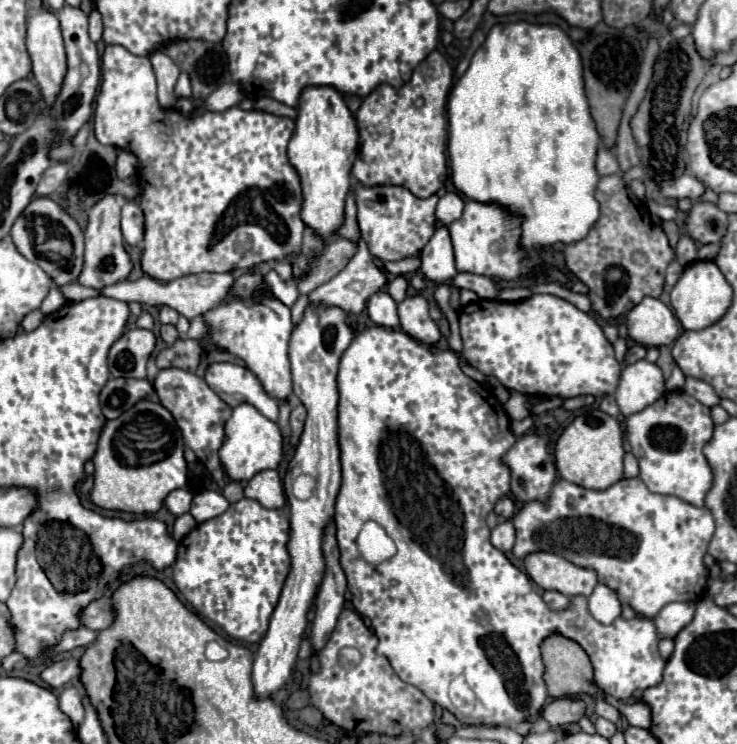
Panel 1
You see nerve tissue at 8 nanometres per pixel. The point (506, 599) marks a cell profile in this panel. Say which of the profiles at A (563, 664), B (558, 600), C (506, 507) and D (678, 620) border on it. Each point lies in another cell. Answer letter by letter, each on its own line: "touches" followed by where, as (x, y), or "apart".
A: touches (583, 651)
B: touches (550, 607)
C: touches (498, 499)
D: touches (655, 628)

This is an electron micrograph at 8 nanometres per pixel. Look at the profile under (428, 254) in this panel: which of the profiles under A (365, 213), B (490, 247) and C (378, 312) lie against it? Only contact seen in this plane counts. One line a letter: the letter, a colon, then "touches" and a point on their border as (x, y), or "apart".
A: touches (427, 242)
B: touches (452, 250)
C: apart

